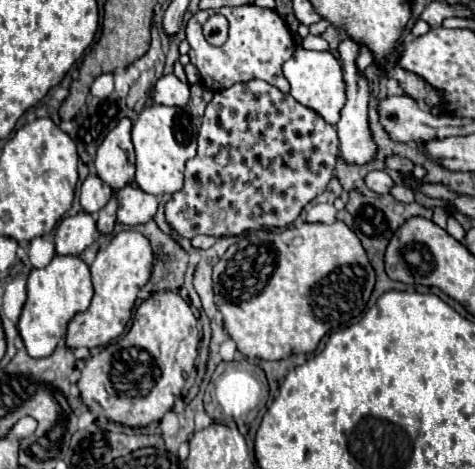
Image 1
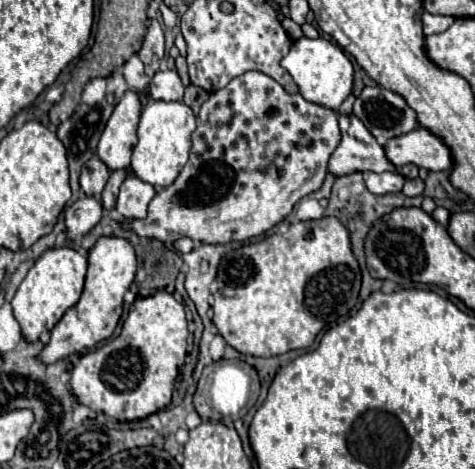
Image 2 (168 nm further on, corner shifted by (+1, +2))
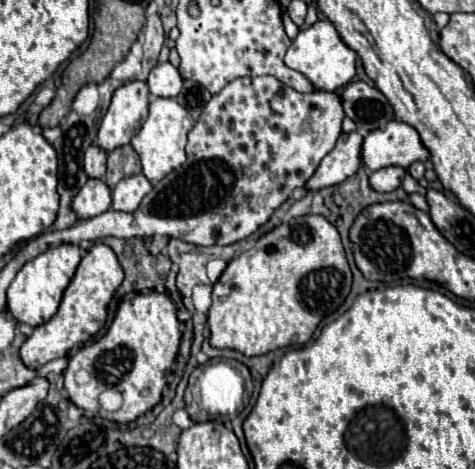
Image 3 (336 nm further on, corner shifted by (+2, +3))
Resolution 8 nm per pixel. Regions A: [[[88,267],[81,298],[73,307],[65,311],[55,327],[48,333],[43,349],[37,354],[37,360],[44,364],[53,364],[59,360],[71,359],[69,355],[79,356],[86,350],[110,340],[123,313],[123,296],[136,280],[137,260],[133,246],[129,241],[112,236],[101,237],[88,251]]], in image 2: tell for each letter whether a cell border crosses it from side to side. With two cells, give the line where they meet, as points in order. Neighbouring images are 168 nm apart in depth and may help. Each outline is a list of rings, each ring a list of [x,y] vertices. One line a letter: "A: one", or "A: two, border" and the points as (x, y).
A: one

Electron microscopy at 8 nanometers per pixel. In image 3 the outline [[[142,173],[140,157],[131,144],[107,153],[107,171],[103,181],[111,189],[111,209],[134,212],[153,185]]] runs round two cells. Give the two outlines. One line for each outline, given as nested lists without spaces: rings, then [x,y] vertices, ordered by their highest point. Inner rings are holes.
[[[131,144],[107,153],[107,171],[103,181],[110,189],[113,189],[123,178],[141,173],[140,157]]]
[[[144,174],[127,176],[111,189],[111,209],[120,212],[134,212],[140,206],[142,199],[149,194],[153,185]]]

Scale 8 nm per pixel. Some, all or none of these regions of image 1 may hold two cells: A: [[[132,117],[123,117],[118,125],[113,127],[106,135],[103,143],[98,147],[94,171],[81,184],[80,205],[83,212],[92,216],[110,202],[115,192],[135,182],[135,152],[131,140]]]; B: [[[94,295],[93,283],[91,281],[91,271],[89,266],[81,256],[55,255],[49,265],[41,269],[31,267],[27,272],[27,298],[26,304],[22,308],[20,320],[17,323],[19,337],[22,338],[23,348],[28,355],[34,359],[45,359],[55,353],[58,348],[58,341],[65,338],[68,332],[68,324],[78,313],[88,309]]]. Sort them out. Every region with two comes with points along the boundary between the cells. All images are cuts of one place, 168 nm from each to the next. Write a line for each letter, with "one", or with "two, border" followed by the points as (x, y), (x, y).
A: two, border (93, 173), (104, 182), (114, 192)
B: one

